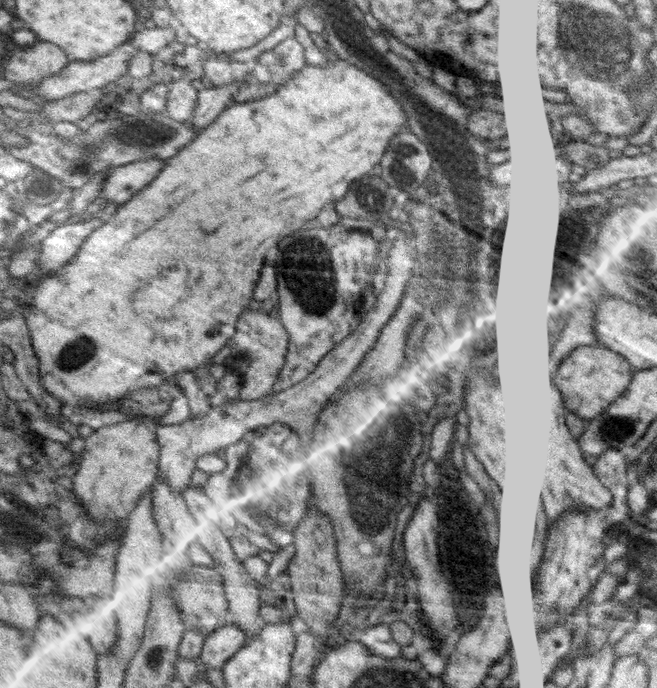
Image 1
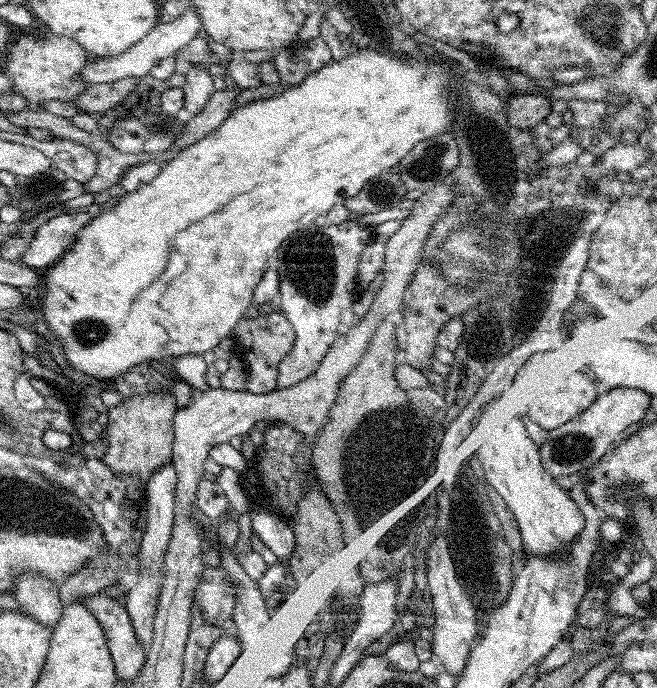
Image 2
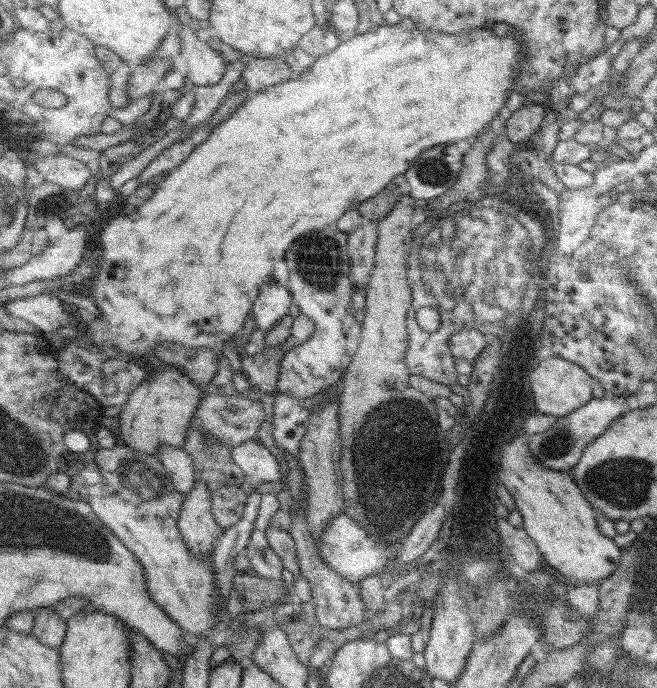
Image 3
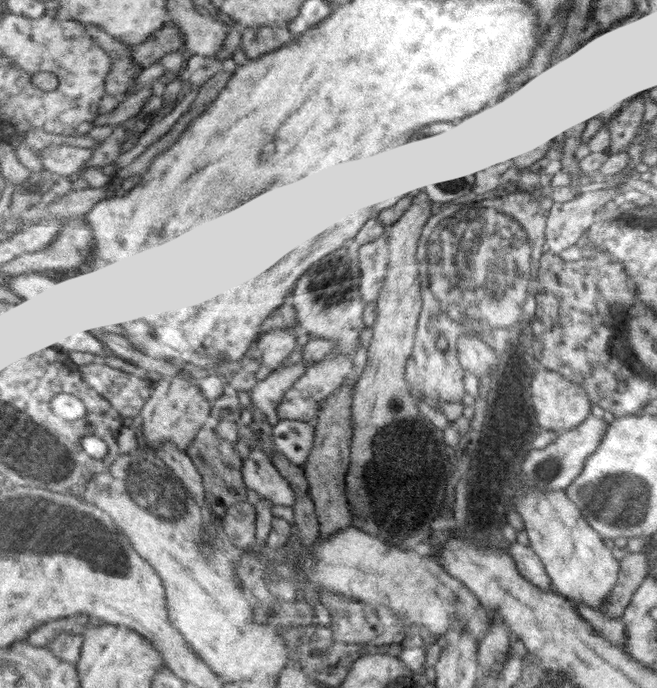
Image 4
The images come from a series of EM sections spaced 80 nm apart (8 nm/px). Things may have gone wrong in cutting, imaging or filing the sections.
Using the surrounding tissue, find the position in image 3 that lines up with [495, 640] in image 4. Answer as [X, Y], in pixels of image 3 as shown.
[490, 630]

